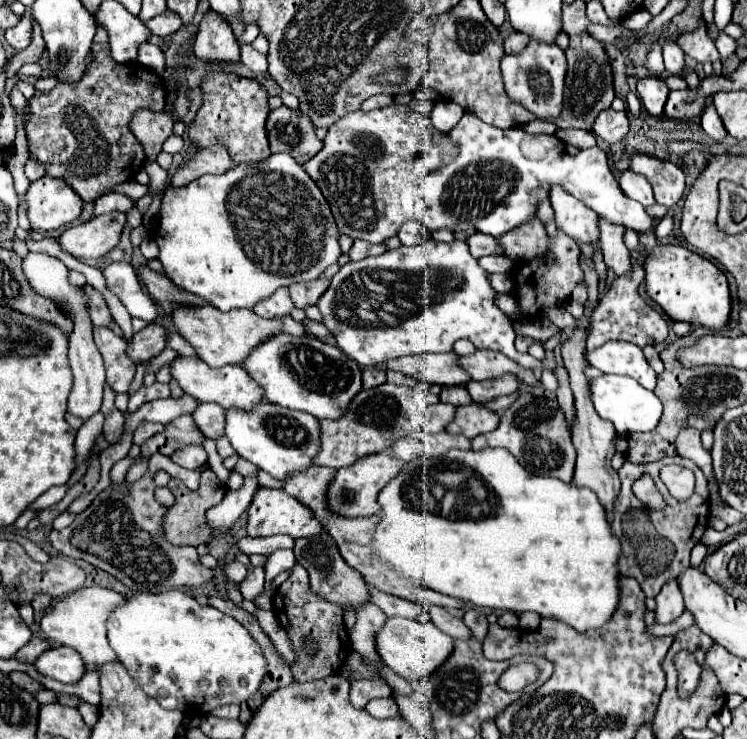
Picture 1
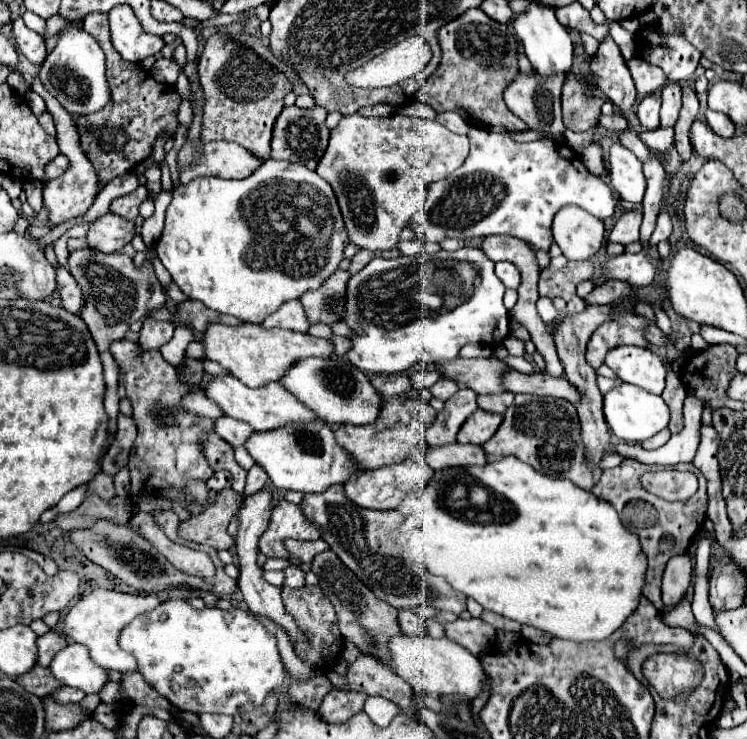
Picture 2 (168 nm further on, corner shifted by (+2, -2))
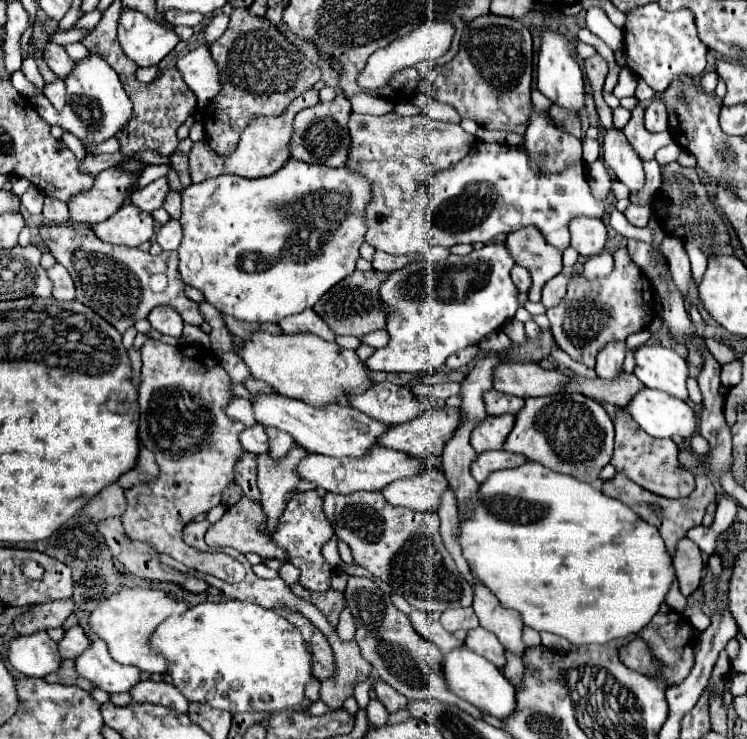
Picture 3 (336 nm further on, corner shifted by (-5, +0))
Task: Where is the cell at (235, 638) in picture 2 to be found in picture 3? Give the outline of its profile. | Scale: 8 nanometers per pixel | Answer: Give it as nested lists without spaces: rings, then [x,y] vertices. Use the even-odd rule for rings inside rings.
[[[224,600],[202,602],[188,608],[182,616],[170,616],[158,626],[150,642],[154,652],[160,652],[168,660],[168,672],[174,678],[174,686],[190,700],[210,704],[212,708],[238,712],[280,712],[300,706],[304,700],[304,688],[314,678],[312,654],[302,640],[298,628],[274,610],[266,610],[252,602]]]

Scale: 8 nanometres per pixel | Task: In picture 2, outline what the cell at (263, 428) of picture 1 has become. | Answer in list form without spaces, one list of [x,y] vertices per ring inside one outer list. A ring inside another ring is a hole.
[[[327,422],[291,424],[281,430],[253,432],[243,444],[257,466],[261,466],[275,488],[299,492],[323,492],[331,484],[343,484],[353,472],[361,470],[353,464],[347,452],[335,442],[333,430]]]

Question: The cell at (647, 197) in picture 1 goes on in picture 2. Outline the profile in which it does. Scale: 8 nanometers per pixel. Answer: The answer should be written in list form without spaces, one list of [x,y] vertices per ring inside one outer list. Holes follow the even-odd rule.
[[[613,144],[609,152],[609,176],[613,190],[619,194],[619,198],[641,204],[645,196],[645,176],[639,158],[623,144]]]

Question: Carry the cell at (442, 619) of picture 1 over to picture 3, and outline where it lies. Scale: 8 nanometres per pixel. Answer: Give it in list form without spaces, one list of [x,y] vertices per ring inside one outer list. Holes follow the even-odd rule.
[[[474,628],[474,630],[470,630],[468,636],[466,636],[466,646],[468,646],[472,652],[484,656],[484,658],[486,658],[488,662],[492,662],[496,668],[502,670],[502,668],[506,666],[504,646],[498,642],[498,638],[496,638],[492,632],[488,632],[488,630],[484,630],[484,628]]]

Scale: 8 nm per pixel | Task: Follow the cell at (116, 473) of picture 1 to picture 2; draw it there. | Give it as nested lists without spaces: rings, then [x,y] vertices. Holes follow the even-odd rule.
[[[99,472],[99,474],[89,482],[89,490],[95,492],[95,494],[99,494],[99,496],[105,498],[105,500],[113,498],[113,496],[115,496],[115,490],[113,490],[113,476]]]

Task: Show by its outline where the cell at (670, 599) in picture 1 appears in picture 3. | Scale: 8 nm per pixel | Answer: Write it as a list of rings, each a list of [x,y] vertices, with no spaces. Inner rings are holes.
[[[682,538],[676,544],[676,554],[674,554],[674,570],[676,570],[676,578],[680,582],[680,592],[684,596],[690,596],[702,578],[702,558],[700,558],[700,548],[688,540]]]

